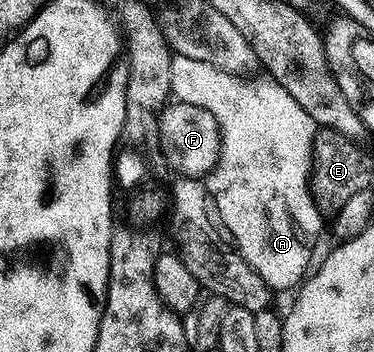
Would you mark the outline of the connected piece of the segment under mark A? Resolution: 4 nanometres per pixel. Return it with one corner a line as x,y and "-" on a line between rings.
175,54
171,61
171,85
170,95
177,102
187,103
188,105
200,105
204,109
208,109
208,113
212,113
212,117
216,117
216,125
218,132
222,138
222,148
218,154
218,163
211,171
204,176
199,184
194,187
194,191
198,191
198,200
211,201
218,203
218,207
222,207
222,216
220,219
226,219
226,227
230,227
230,231
234,231
234,235
238,235
238,239
232,244
235,251
246,251
246,256
242,259
256,273
260,273
260,277
269,285
275,292
286,291
297,288
299,284
307,278
309,257
311,256
312,247
319,242
318,234
322,231
322,222
324,216
318,210
318,206
314,204
313,197
310,196
310,169
312,166
312,156
314,153
314,137
316,134
316,124
312,117
305,112
304,108
292,99
287,89
284,89
271,77
263,77
264,79
241,79
238,75
230,75
229,70
219,69
212,66
211,63
204,61
196,61
192,57
184,57
180,54

